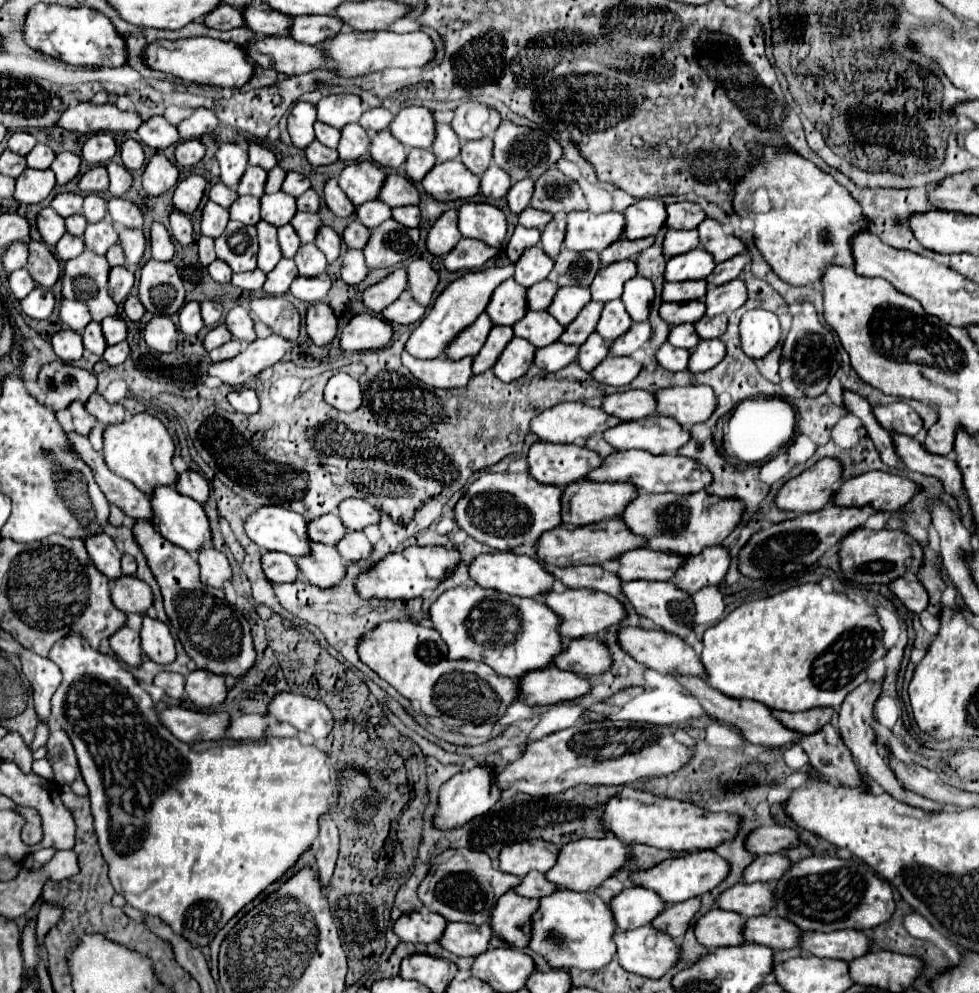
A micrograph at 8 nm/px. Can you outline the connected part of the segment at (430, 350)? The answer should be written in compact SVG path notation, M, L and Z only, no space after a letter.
M514 264L502 266L502 268L488 268L488 270L476 270L476 272L468 272L462 274L460 278L456 278L454 282L450 282L440 296L436 298L432 310L422 318L422 322L414 328L414 332L410 334L404 350L410 352L412 356L418 358L438 358L444 348L448 346L448 342L462 332L466 326L470 326L486 308L492 292L508 278L512 278L514 274Z

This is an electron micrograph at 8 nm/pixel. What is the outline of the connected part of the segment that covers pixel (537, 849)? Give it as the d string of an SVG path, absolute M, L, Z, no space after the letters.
M526 840L502 848L498 856L498 868L508 874L524 876L530 870L546 874L556 864L558 848L544 840Z

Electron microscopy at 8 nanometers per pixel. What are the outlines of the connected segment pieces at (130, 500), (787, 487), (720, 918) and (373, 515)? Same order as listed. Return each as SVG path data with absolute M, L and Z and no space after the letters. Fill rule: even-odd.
M66 432L68 444L72 452L78 452L80 458L92 468L94 480L98 482L100 490L108 498L110 504L116 504L128 518L148 518L152 520L152 508L150 500L144 492L140 492L134 484L128 480L116 476L106 464L102 452L96 452L86 436L80 436L76 432Z
M822 458L802 474L790 478L776 494L774 504L794 514L816 512L832 500L832 486L840 480L842 464L834 458Z
M714 908L696 920L694 934L696 934L696 940L708 950L714 950L720 946L738 946L738 944L744 944L744 938L742 938L744 922L746 920L736 912Z
M346 498L342 504L338 504L340 520L348 530L362 530L368 524L376 524L380 520L380 514L374 506L370 506L362 498Z

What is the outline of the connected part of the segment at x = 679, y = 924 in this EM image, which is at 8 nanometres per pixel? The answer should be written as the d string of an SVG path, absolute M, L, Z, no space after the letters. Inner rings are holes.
M690 898L686 902L668 906L668 908L664 908L664 912L660 912L652 920L652 926L666 932L668 936L672 936L680 944L684 938L684 932L688 928L688 922L698 912L698 908L700 908L700 898Z

